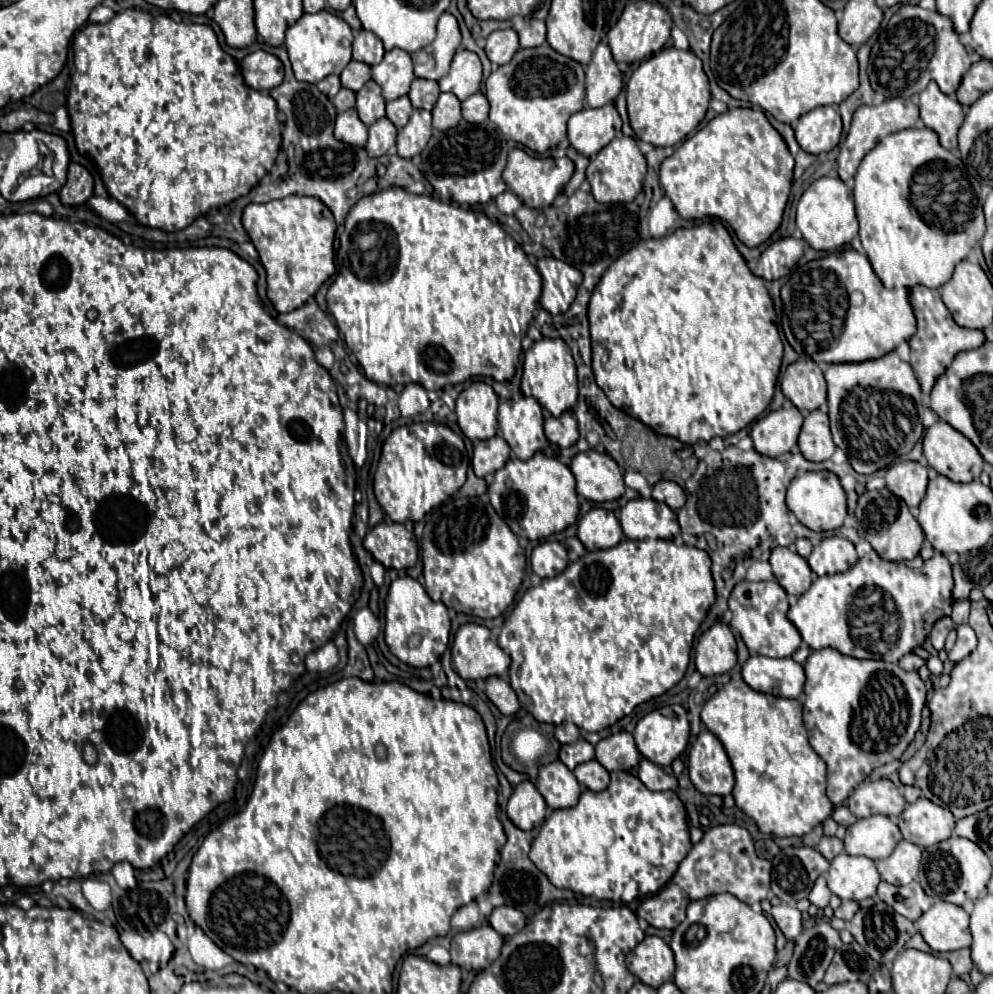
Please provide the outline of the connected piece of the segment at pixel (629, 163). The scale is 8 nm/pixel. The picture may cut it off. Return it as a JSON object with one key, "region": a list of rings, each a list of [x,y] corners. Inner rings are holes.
{"region":[[[620,137],[610,141],[596,157],[590,159],[590,165],[586,169],[586,181],[592,187],[594,199],[600,203],[632,203],[642,189],[644,175],[646,159],[632,137]]]}

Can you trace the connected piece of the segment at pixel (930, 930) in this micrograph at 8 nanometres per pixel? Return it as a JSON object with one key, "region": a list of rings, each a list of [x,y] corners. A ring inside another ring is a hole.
{"region":[[[934,903],[918,921],[916,927],[924,941],[938,953],[970,947],[972,935],[968,929],[968,913],[952,903]]]}

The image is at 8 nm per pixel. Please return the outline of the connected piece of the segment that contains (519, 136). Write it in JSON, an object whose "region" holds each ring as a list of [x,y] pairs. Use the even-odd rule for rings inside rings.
{"region":[[[550,45],[520,49],[510,63],[498,67],[486,81],[490,121],[512,141],[544,153],[566,139],[566,123],[584,107],[584,67],[556,53]]]}

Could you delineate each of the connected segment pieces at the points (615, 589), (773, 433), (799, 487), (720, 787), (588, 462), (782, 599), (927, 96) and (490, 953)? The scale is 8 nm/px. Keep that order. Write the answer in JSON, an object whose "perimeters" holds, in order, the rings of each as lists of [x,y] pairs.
{"perimeters":[[[[626,539],[626,541],[618,543],[616,547],[586,553],[578,561],[570,563],[560,575],[556,575],[552,579],[542,579],[542,583],[538,587],[530,587],[524,593],[524,597],[516,603],[516,607],[508,615],[508,619],[504,621],[502,633],[498,637],[498,645],[512,657],[510,687],[518,695],[518,701],[528,709],[528,713],[532,713],[532,717],[538,723],[560,725],[560,723],[568,721],[584,731],[602,731],[602,729],[614,725],[616,721],[620,721],[622,717],[630,715],[634,711],[634,707],[638,707],[640,703],[664,695],[668,689],[672,689],[684,677],[684,673],[688,669],[688,661],[690,661],[694,633],[700,629],[710,607],[716,603],[716,589],[714,589],[714,579],[712,579],[710,567],[712,567],[712,561],[710,561],[708,553],[704,553],[702,549],[696,549],[690,545],[678,547],[672,541],[664,541],[664,539],[644,539],[644,541]]],[[[790,405],[760,417],[752,425],[750,437],[758,453],[764,453],[766,457],[780,457],[796,447],[800,427],[802,415],[794,405]]],[[[808,471],[794,477],[786,491],[786,505],[796,515],[796,519],[812,531],[838,529],[846,519],[846,493],[838,477],[830,471]]],[[[702,731],[690,747],[688,769],[692,785],[704,795],[730,795],[734,787],[734,773],[730,759],[710,731]]],[[[594,449],[578,453],[570,463],[570,471],[576,477],[576,493],[588,501],[604,503],[624,495],[622,469],[608,453]]],[[[774,579],[760,583],[740,581],[734,587],[728,605],[732,611],[732,625],[738,629],[742,641],[750,651],[756,651],[766,657],[792,657],[802,643],[798,629],[786,617],[788,595]]],[[[932,81],[920,93],[918,107],[920,107],[920,119],[928,129],[932,129],[940,137],[940,145],[944,145],[944,149],[948,151],[956,149],[958,147],[956,133],[964,121],[962,105],[954,97],[944,95]]],[[[490,925],[456,933],[450,947],[452,963],[468,971],[488,969],[488,965],[492,965],[492,961],[500,955],[502,945],[502,935],[498,935]]]]}

